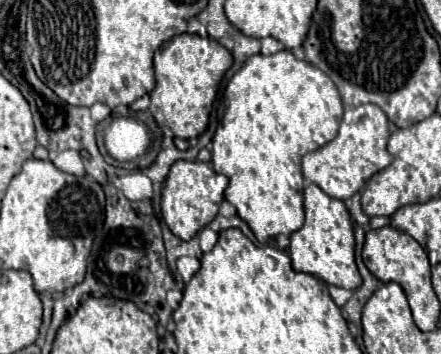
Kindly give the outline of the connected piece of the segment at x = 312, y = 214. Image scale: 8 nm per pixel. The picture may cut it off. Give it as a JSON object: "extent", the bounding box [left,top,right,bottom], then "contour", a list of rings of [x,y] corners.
{"extent":[290,184,362,290],"contour":[[[310,184],[304,188],[304,210],[304,226],[290,236],[290,258],[294,270],[312,274],[326,284],[356,290],[362,284],[362,278],[354,262],[354,232],[344,202],[330,198],[316,184]]]}

